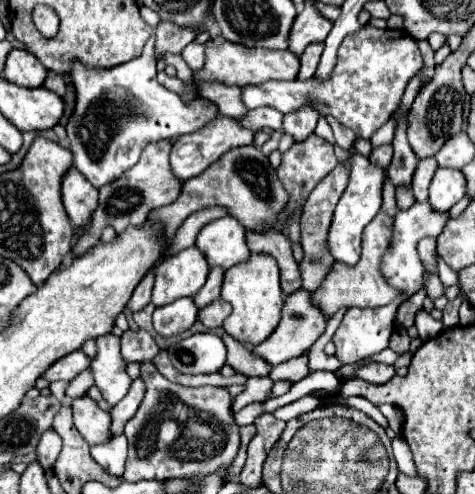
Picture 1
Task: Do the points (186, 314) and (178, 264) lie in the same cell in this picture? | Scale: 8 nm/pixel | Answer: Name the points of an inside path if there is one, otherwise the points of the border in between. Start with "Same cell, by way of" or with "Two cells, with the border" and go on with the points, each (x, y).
Two cells, with the border (157, 307), (166, 306), (166, 304), (171, 304), (172, 302), (179, 300), (180, 298), (193, 297)

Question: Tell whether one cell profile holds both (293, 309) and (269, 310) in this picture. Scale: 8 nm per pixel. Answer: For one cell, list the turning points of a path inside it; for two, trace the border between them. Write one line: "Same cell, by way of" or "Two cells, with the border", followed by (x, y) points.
Two cells, with the border (249, 346), (259, 344), (272, 335), (281, 318), (284, 296)

